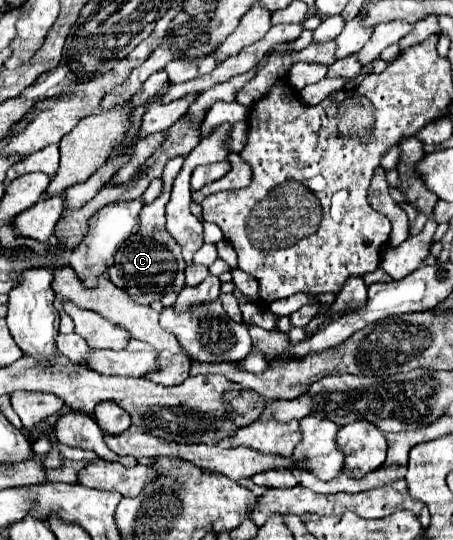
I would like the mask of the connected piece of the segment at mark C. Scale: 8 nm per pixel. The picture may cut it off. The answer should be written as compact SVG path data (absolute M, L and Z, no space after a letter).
M163 187L161 195L141 209L141 227L135 235L131 235L115 253L115 265L109 269L111 281L125 289L133 299L149 305L151 301L159 301L165 293L183 289L185 279L185 261L181 255L181 247L173 241L169 231L165 229L165 205L169 201L171 187Z

